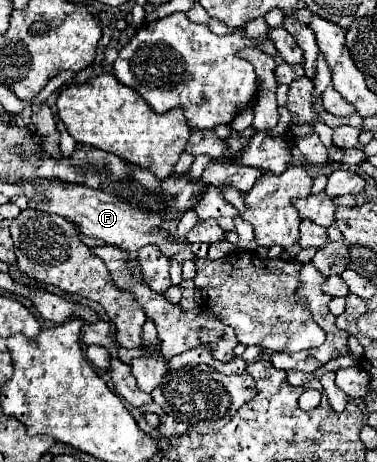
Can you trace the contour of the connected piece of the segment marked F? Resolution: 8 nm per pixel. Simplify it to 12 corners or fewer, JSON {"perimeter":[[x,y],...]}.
{"perimeter":[[61,179],[17,183],[31,209],[57,213],[125,251],[157,245],[179,263],[179,219]]}

